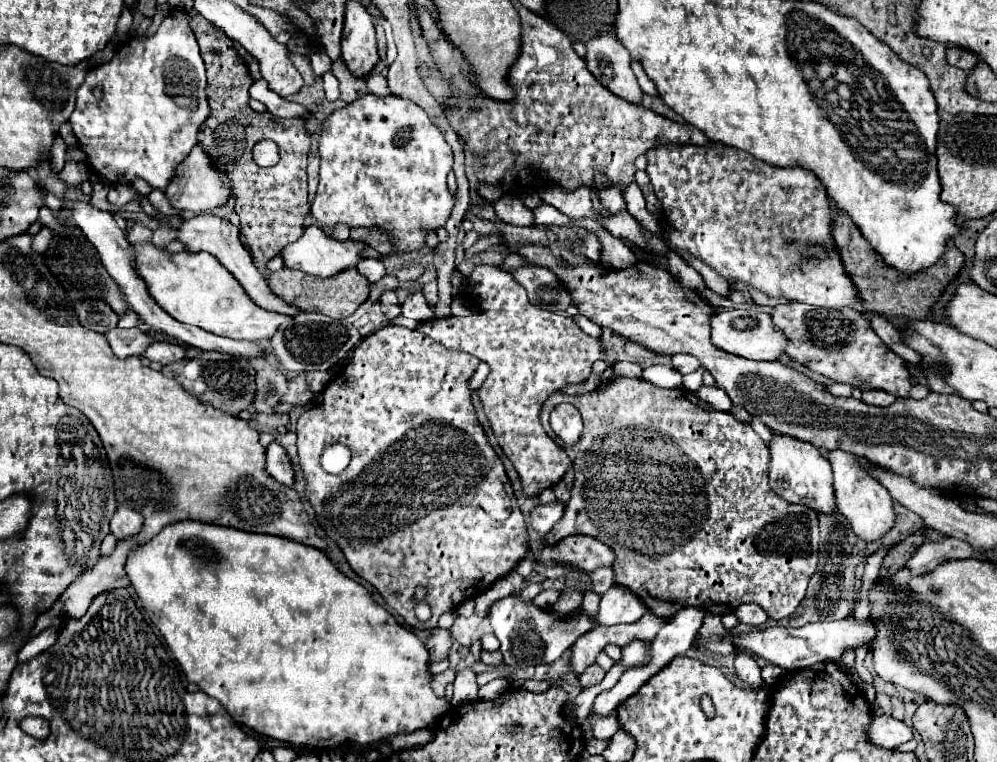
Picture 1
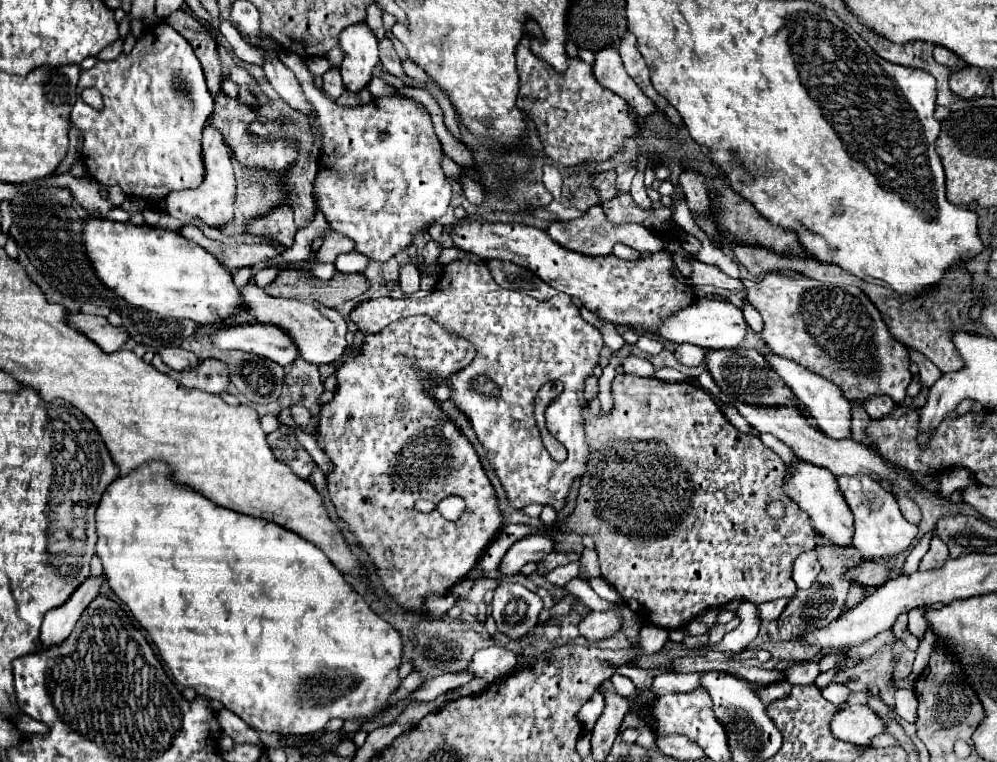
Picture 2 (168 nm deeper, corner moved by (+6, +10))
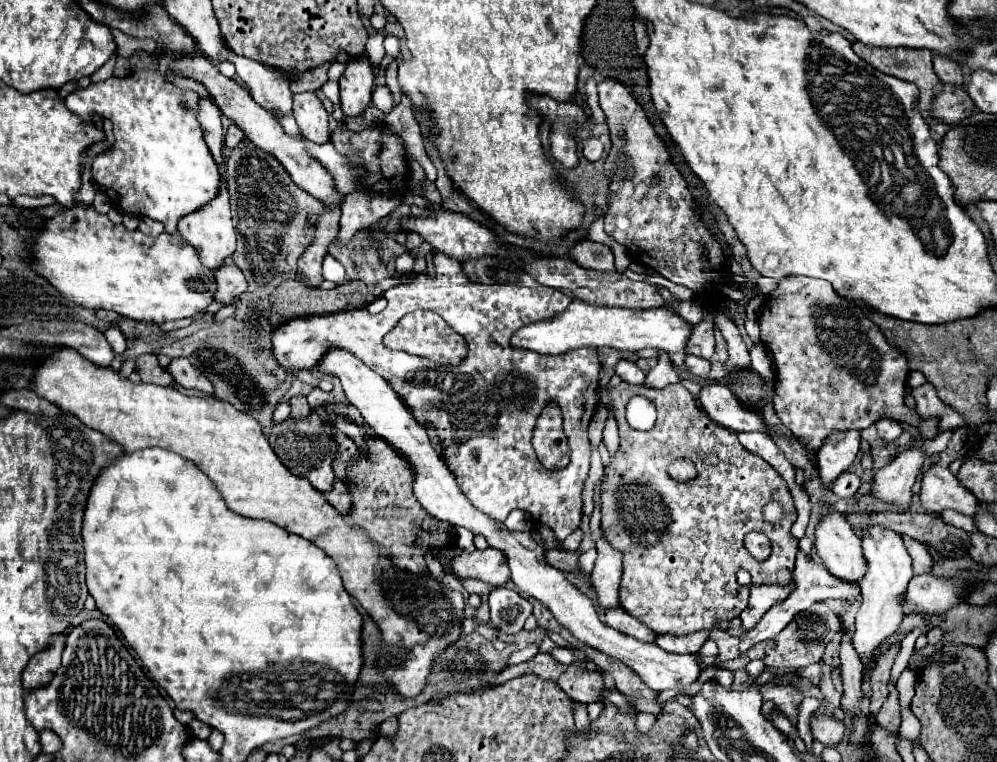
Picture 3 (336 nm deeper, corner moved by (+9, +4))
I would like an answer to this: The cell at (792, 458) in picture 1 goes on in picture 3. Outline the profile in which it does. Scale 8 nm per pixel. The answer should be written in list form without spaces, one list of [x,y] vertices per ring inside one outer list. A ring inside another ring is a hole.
[[[820,503],[820,513],[822,519],[816,527],[816,539],[814,539],[814,547],[820,555],[820,559],[824,561],[826,569],[838,577],[838,579],[850,579],[850,581],[860,581],[862,579],[862,571],[866,569],[866,561],[862,561],[862,545],[860,545],[860,537],[854,533],[852,525],[848,523],[846,515],[840,513],[838,509],[832,509],[832,505],[828,503]]]

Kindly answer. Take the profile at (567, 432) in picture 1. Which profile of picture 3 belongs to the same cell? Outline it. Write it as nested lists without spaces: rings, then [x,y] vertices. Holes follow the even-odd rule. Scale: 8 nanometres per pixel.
[[[442,253],[432,255],[436,265],[436,277],[430,279],[426,273],[420,273],[410,279],[410,283],[402,283],[398,287],[388,289],[388,307],[378,313],[370,315],[366,307],[350,309],[342,313],[332,315],[320,315],[320,317],[306,317],[306,319],[292,319],[282,323],[280,327],[272,329],[270,341],[272,341],[272,355],[276,363],[284,369],[298,371],[298,369],[312,369],[318,359],[326,353],[330,347],[342,347],[350,353],[354,353],[362,363],[370,365],[378,375],[382,375],[390,387],[398,393],[398,397],[404,401],[404,405],[412,411],[414,419],[420,421],[420,425],[434,423],[438,429],[438,437],[444,443],[444,453],[450,471],[460,479],[462,493],[470,499],[470,503],[480,509],[482,513],[490,515],[492,519],[504,519],[512,509],[522,509],[532,515],[534,523],[548,525],[558,541],[566,539],[576,527],[580,525],[580,513],[582,513],[582,499],[580,491],[584,485],[584,479],[590,469],[590,439],[588,426],[598,405],[598,373],[600,373],[600,359],[596,353],[596,347],[582,347],[578,351],[566,351],[562,355],[538,355],[536,351],[514,347],[512,335],[522,329],[524,325],[552,319],[554,315],[566,311],[570,305],[570,297],[558,289],[550,287],[518,287],[518,285],[480,285],[466,279],[464,269],[460,267],[460,261],[450,259]],[[416,309],[428,309],[440,315],[454,331],[460,333],[468,341],[468,359],[456,367],[442,367],[428,361],[418,361],[418,357],[402,359],[400,351],[392,351],[382,347],[382,337],[390,329],[396,327],[396,323]],[[480,397],[486,399],[490,407],[480,407]],[[548,401],[556,401],[560,405],[563,426],[568,443],[570,443],[570,465],[562,471],[548,471],[538,461],[534,447],[532,447],[532,429],[536,423],[536,417],[540,415],[542,407]]]

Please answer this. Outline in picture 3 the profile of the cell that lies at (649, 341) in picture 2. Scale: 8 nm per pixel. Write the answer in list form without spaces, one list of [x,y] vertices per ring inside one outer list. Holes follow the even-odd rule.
[[[660,351],[656,368],[653,368],[648,372],[644,381],[644,385],[647,387],[662,389],[668,385],[678,383],[680,380],[681,378],[679,373],[674,368],[672,368],[669,354]]]

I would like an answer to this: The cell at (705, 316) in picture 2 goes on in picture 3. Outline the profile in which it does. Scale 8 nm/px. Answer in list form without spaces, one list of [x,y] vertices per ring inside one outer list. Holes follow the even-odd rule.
[[[572,301],[570,307],[562,313],[556,315],[554,319],[542,321],[542,323],[534,323],[534,325],[526,325],[520,331],[516,331],[514,335],[514,343],[538,353],[546,353],[546,355],[558,355],[570,349],[578,349],[578,347],[614,347],[620,351],[640,351],[640,349],[658,349],[658,351],[666,351],[666,353],[686,353],[688,351],[688,341],[692,337],[692,325],[682,319],[680,315],[676,315],[674,311],[668,309],[654,309],[654,311],[630,311],[630,309],[620,309],[620,307],[590,307],[588,303],[582,301]]]

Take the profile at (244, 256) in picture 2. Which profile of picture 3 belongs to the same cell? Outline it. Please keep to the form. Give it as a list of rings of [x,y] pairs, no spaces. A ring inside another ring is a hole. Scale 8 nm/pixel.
[[[232,261],[222,263],[214,271],[214,277],[216,277],[216,283],[218,283],[216,301],[222,301],[224,305],[230,305],[234,295],[240,295],[248,289],[248,281],[244,277],[244,271],[238,265],[234,265]]]

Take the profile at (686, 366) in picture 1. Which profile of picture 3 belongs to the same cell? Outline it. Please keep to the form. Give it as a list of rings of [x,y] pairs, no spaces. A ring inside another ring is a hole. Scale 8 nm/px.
[[[686,355],[684,365],[696,377],[704,377],[710,371],[710,361],[704,357],[696,357],[696,355]]]

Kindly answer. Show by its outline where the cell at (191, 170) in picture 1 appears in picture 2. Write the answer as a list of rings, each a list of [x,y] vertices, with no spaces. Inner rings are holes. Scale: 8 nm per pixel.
[[[211,123],[203,131],[203,159],[205,159],[205,181],[191,191],[177,191],[167,197],[167,213],[181,221],[181,225],[193,225],[201,221],[207,227],[221,229],[233,221],[233,203],[235,203],[235,175],[231,165],[231,149],[227,147],[221,131]]]

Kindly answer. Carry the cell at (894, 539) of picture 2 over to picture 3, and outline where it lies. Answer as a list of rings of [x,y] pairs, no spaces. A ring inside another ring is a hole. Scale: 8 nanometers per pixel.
[[[870,525],[862,527],[862,551],[866,559],[866,573],[860,579],[862,589],[862,607],[856,615],[856,631],[854,631],[854,649],[858,651],[864,665],[874,665],[874,651],[878,645],[882,645],[902,623],[902,607],[898,603],[898,597],[902,591],[906,591],[906,583],[912,579],[912,559],[906,551],[902,535],[896,531],[890,531],[888,527]]]

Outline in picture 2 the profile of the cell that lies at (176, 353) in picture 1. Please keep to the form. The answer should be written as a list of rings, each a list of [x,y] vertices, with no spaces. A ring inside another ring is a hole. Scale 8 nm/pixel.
[[[167,347],[167,349],[159,349],[161,359],[175,371],[185,371],[185,369],[193,369],[199,365],[199,359],[191,353],[185,351],[181,347]]]

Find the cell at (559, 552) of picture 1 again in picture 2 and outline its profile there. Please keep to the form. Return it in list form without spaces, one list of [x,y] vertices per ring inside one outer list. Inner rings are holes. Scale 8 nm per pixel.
[[[529,535],[513,543],[511,549],[501,559],[499,571],[507,577],[517,575],[521,567],[529,561],[543,561],[553,551],[553,541],[545,535]]]

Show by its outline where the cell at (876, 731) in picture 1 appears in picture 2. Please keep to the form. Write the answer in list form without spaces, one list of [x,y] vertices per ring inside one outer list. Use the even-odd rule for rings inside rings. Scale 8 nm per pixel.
[[[851,705],[841,709],[833,715],[831,721],[833,737],[853,745],[867,745],[875,735],[883,731],[883,719],[869,705]]]

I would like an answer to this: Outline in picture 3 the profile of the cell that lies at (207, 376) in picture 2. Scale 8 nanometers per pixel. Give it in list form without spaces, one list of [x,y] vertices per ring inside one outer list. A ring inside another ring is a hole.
[[[154,353],[138,357],[138,361],[136,361],[136,369],[140,369],[140,377],[142,377],[142,381],[144,381],[144,383],[170,385],[170,387],[174,387],[174,385],[176,385],[174,377],[172,377],[166,369],[162,369],[162,367],[160,367],[160,363],[158,363],[158,359],[156,359],[156,355],[154,355]]]

